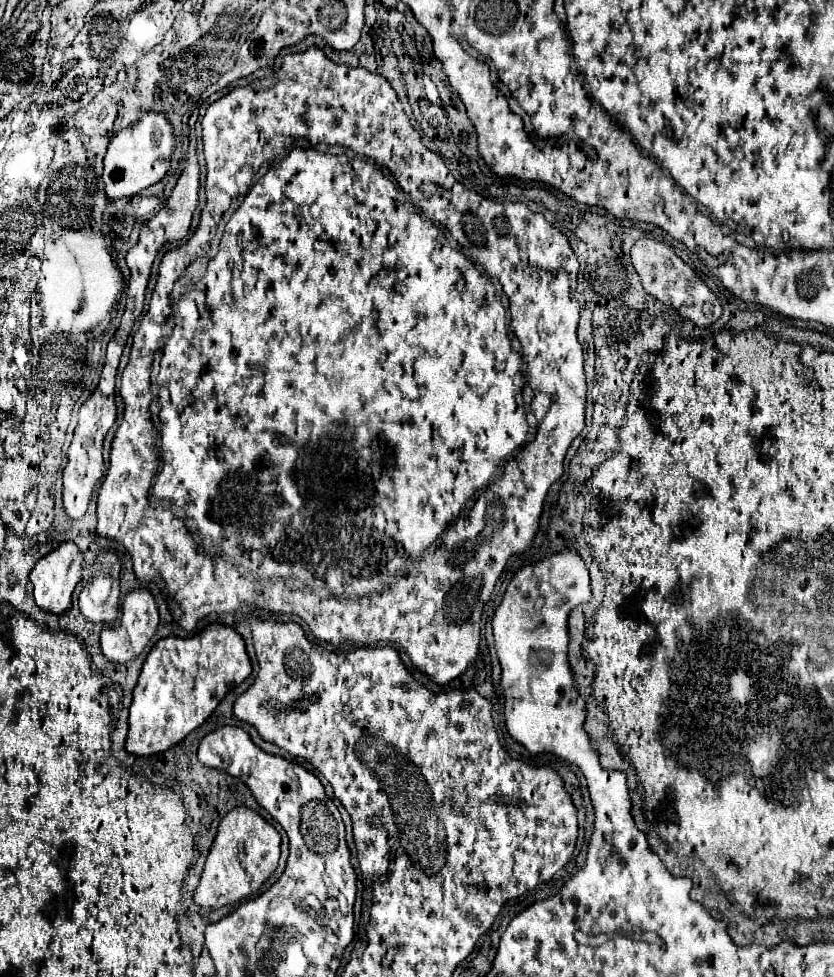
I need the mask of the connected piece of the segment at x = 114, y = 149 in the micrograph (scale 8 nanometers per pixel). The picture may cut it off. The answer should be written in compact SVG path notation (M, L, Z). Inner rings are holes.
M153 111L145 113L137 123L119 131L111 139L105 155L103 181L105 181L105 193L109 195L109 199L135 195L147 189L149 185L157 183L159 179L163 179L165 173L169 171L175 145L177 145L175 131L171 123L161 113L153 113Z

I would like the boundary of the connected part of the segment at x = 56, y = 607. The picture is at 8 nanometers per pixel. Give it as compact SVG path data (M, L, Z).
M61 543L55 551L45 555L33 567L29 579L33 583L33 597L39 609L49 613L65 613L71 609L71 595L83 575L83 555L75 543Z

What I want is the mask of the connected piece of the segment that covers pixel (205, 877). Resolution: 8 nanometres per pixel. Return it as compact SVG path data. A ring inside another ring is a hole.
M249 807L231 809L219 823L217 837L207 855L207 863L201 873L199 885L195 889L193 901L199 907L219 909L223 905L231 905L249 897L277 869L277 861L281 853L279 845L281 845L281 835L257 811Z

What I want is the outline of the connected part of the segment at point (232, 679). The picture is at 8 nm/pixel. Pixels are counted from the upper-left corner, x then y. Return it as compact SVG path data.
M213 623L187 639L181 637L159 639L155 647L149 651L139 681L133 689L133 701L129 707L129 735L125 749L135 755L157 755L167 751L183 737L187 737L193 729L197 729L213 713L213 709L221 703L221 699L229 693L229 689L245 681L251 675L251 671L253 667L247 657L245 641L233 627Z

